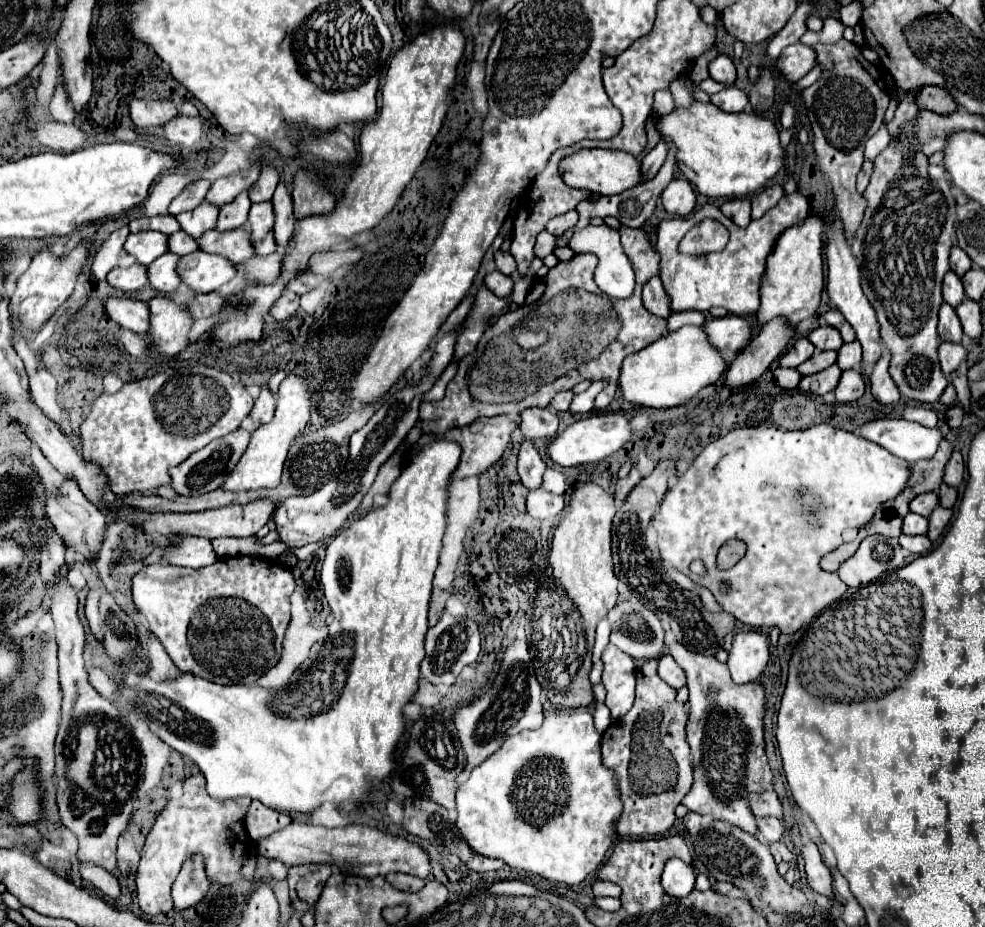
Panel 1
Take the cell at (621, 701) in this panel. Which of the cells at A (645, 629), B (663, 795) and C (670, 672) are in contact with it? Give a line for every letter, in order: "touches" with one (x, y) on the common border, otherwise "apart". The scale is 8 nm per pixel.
A: touches (622, 650)
B: touches (634, 697)
C: apart

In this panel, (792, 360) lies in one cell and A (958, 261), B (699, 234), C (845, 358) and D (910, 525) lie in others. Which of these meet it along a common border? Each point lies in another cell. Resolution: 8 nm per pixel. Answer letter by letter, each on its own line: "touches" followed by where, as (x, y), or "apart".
A: apart
B: apart
C: apart
D: apart

